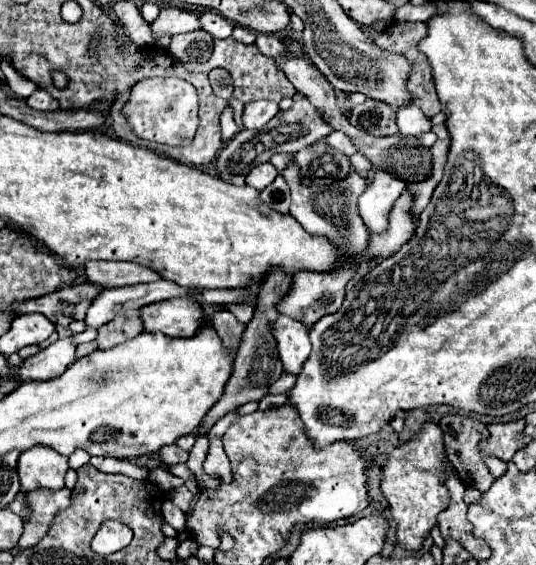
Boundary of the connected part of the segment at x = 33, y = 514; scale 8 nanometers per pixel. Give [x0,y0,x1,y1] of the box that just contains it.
[19,487,71,549]

